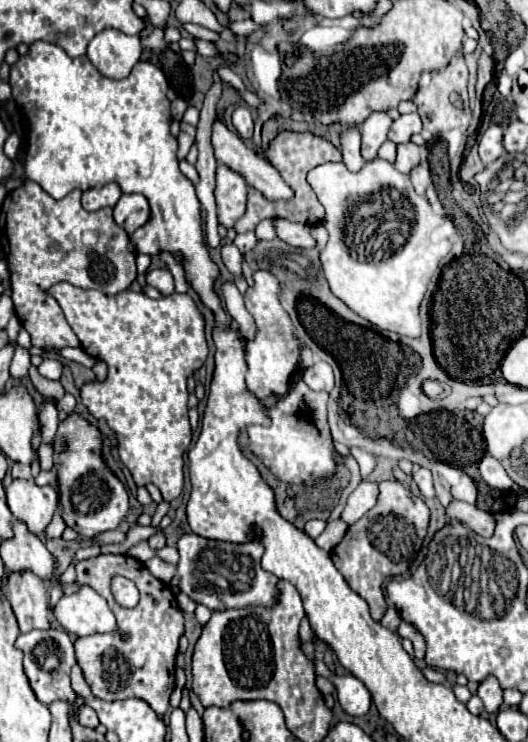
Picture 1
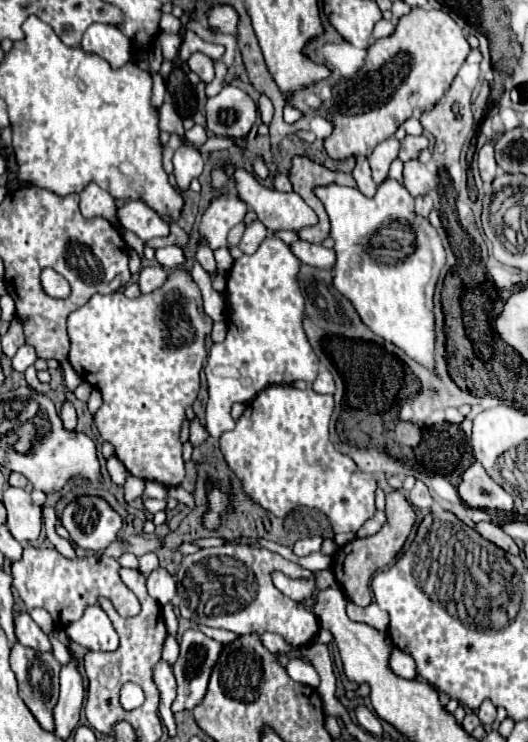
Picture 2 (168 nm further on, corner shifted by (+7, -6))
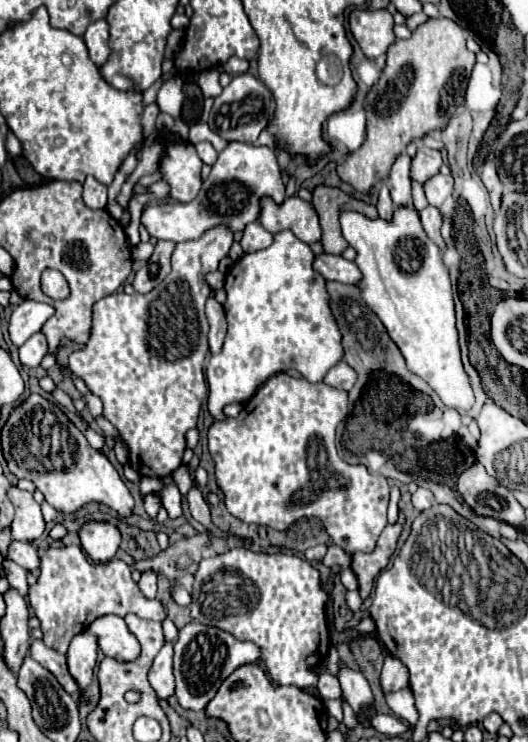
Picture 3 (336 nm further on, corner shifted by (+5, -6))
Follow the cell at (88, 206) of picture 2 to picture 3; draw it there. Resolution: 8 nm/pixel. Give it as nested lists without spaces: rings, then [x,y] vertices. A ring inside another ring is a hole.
[[[87,177],[83,183],[83,201],[91,209],[103,209],[107,205],[107,187],[99,183],[95,177]]]

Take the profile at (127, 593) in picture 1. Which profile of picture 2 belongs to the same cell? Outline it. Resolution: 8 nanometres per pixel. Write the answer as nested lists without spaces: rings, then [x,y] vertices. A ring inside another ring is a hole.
[[[25,545],[23,557],[11,563],[13,587],[19,591],[27,609],[29,611],[35,607],[47,609],[55,621],[55,629],[59,631],[65,629],[65,625],[69,625],[71,621],[77,621],[87,605],[95,605],[99,595],[111,599],[113,607],[121,617],[133,617],[139,613],[141,605],[135,593],[125,587],[117,571],[119,571],[119,563],[107,555],[91,555],[79,561],[71,561],[65,559],[53,547],[47,549],[47,547],[31,547],[31,545]]]

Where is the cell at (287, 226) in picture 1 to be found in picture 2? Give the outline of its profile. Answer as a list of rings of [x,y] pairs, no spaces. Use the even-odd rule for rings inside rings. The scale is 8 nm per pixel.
[[[295,241],[289,245],[293,255],[305,263],[305,265],[313,265],[313,267],[321,267],[321,269],[331,269],[335,263],[335,251],[333,249],[325,249],[323,245],[315,245],[309,241]]]

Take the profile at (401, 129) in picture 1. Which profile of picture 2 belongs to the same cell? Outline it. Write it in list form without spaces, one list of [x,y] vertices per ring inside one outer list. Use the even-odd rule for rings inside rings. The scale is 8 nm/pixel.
[[[405,135],[405,139],[401,141],[401,151],[399,151],[399,159],[401,161],[409,161],[415,159],[419,155],[421,149],[425,149],[429,145],[425,135]]]

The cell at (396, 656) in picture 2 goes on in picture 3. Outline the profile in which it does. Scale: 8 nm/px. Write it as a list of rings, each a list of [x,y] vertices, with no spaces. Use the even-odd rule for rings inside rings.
[[[387,655],[381,671],[381,689],[383,693],[393,693],[403,687],[409,687],[409,671],[399,659]]]

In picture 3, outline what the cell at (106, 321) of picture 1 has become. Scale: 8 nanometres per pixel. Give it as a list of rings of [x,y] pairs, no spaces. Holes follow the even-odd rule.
[[[213,229],[197,241],[177,243],[171,259],[173,269],[165,281],[145,295],[113,293],[97,301],[93,305],[91,339],[83,349],[69,355],[71,373],[103,401],[105,419],[109,419],[119,429],[123,441],[129,447],[129,463],[143,477],[171,475],[181,465],[185,433],[197,425],[201,405],[207,397],[207,383],[203,375],[205,357],[209,353],[209,323],[205,317],[205,301],[211,289],[207,287],[205,275],[217,271],[219,261],[227,257],[231,243],[233,233],[227,229]]]

